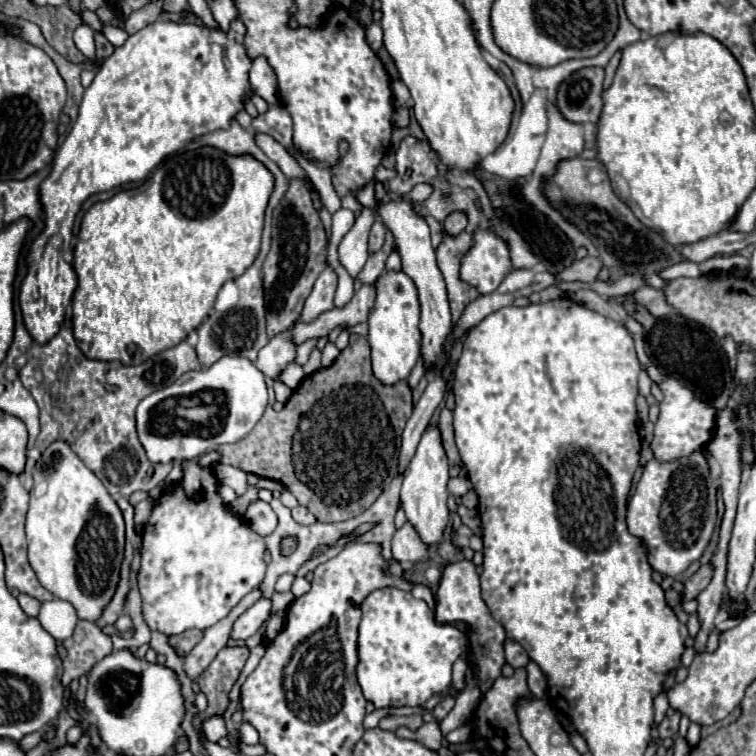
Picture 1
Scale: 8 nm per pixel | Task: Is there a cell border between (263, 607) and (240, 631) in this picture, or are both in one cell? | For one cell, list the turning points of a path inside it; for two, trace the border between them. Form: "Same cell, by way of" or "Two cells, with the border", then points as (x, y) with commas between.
Same cell, by way of (239, 627)

